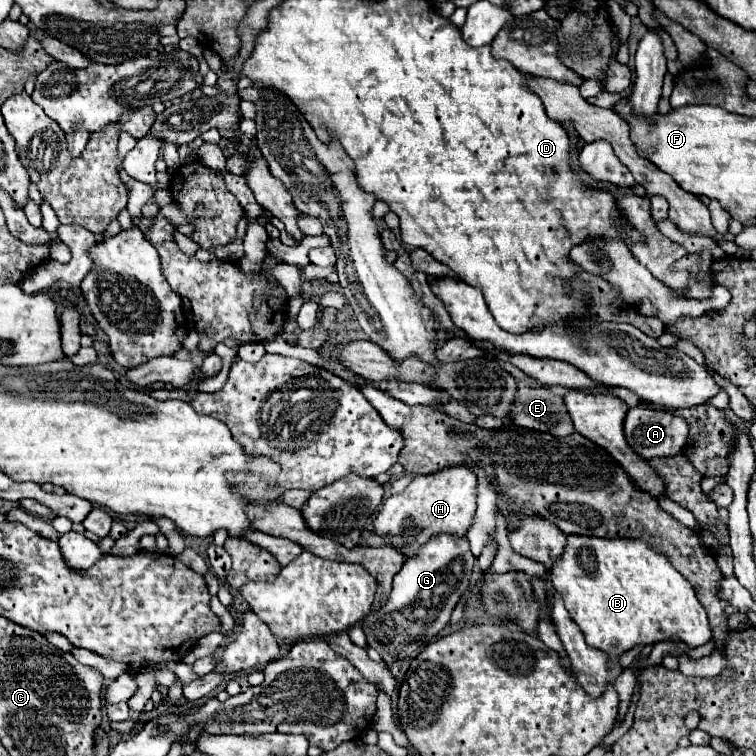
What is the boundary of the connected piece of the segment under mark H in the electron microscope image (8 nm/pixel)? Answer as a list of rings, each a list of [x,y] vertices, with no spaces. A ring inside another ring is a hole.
[[[458,465],[444,469],[436,475],[416,475],[412,483],[398,495],[388,497],[374,519],[374,533],[392,537],[388,545],[398,549],[404,559],[416,555],[416,551],[440,533],[464,537],[474,523],[476,513],[476,475],[472,469]]]

